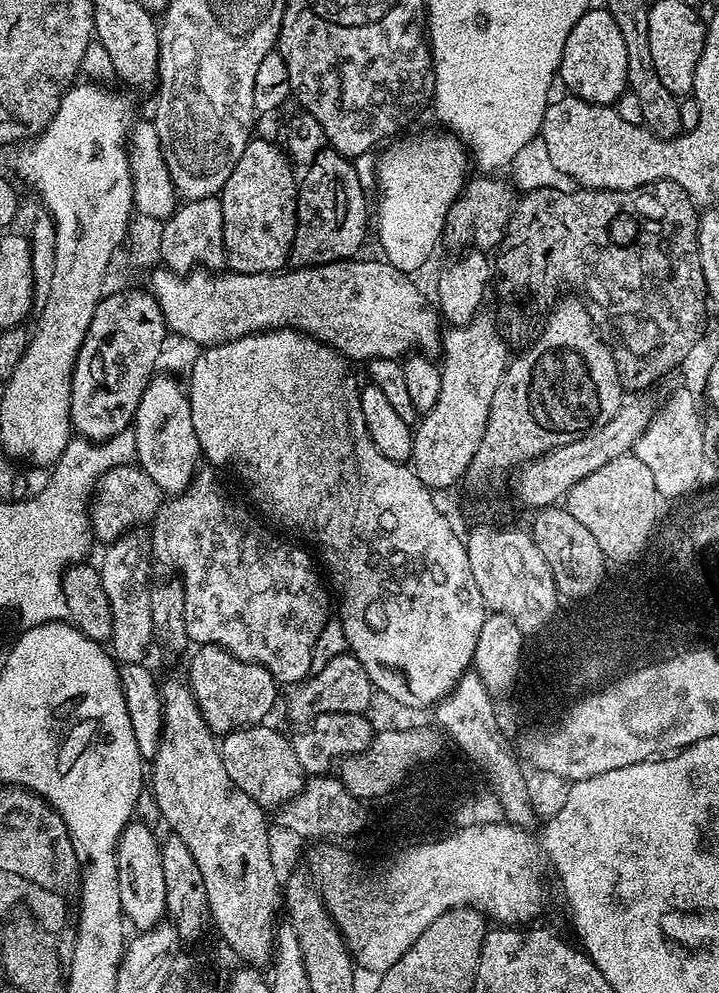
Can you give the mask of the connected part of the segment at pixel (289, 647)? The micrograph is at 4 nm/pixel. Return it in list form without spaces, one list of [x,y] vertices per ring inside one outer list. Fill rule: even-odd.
[[[212,470],[207,471],[197,471],[184,492],[173,495],[161,503],[160,508],[156,512],[156,517],[154,517],[150,525],[150,531],[152,531],[152,542],[150,538],[151,555],[153,557],[156,555],[166,567],[177,568],[178,570],[176,572],[178,573],[179,580],[184,584],[186,634],[193,645],[203,646],[205,644],[213,644],[222,650],[226,650],[234,658],[238,658],[242,662],[250,662],[251,664],[262,666],[275,678],[277,685],[299,685],[312,676],[314,672],[312,659],[316,656],[316,643],[319,642],[320,635],[323,634],[324,627],[328,624],[328,596],[324,593],[324,588],[320,585],[320,580],[316,577],[315,570],[312,569],[311,558],[302,549],[295,548],[294,545],[287,544],[284,540],[279,540],[271,532],[271,530],[273,531],[271,527],[268,527],[269,529],[263,528],[259,524],[261,521],[251,511],[248,513],[246,509],[239,508],[234,501],[227,500],[220,493],[220,484],[216,481],[217,473]]]

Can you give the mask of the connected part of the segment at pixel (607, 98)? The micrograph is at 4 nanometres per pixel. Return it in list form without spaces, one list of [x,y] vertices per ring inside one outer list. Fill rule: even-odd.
[[[589,7],[576,18],[570,38],[560,50],[560,71],[558,80],[565,84],[569,93],[575,94],[591,104],[615,105],[619,96],[628,88],[628,67],[626,66],[626,42],[618,31],[618,22],[608,13],[607,7]]]

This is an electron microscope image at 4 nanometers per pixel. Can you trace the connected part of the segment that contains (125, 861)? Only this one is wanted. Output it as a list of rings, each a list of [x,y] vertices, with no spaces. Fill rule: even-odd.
[[[129,822],[120,829],[116,842],[116,877],[120,910],[136,932],[145,932],[165,919],[166,882],[162,875],[161,841],[144,824]]]

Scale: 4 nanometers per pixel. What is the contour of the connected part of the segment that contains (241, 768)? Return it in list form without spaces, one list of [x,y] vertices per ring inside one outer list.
[[[252,725],[229,732],[219,741],[218,747],[226,774],[234,786],[238,786],[238,790],[245,792],[261,808],[276,810],[299,795],[306,780],[292,752],[289,737],[269,726]]]

